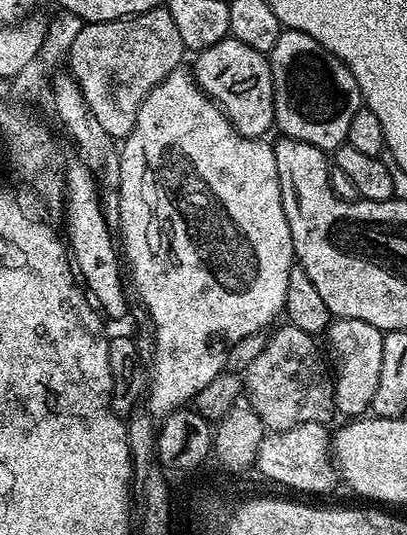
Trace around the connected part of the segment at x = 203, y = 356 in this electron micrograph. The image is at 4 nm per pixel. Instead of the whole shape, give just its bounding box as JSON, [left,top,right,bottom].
[119,69,295,417]

